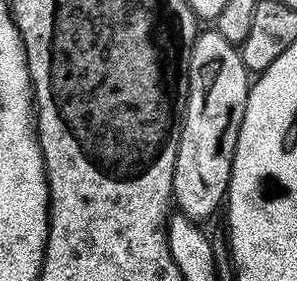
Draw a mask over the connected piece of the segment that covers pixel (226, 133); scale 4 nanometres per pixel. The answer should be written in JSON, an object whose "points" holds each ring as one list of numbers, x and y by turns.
{"points":[[216,28,198,32,193,51,189,56,189,84,185,93,185,117,180,122,181,138,179,151,175,155,175,175,173,176,172,204,184,217,205,223,208,217,217,213,217,208,222,208,229,192,231,167,235,147,239,143,239,131,243,127,243,115,247,111,247,99,251,88,251,74,246,69,241,58,238,46,227,43,223,35,217,33]]}

